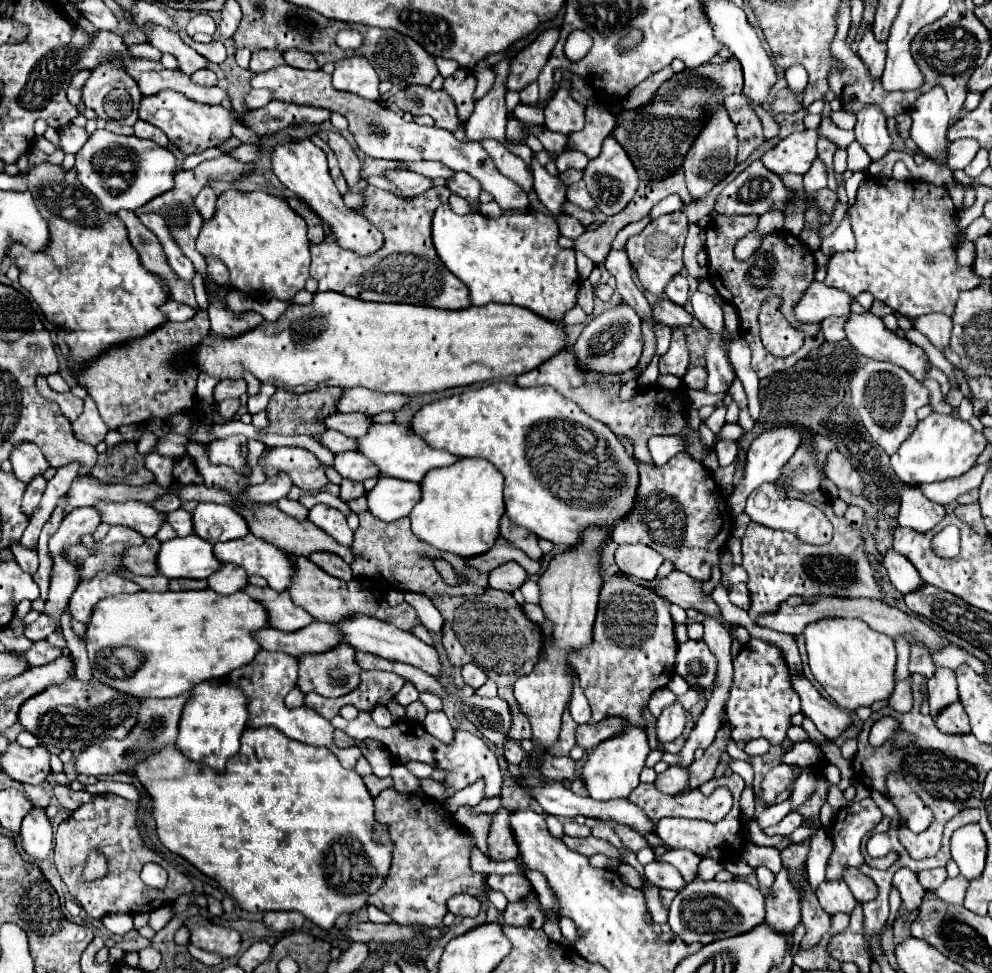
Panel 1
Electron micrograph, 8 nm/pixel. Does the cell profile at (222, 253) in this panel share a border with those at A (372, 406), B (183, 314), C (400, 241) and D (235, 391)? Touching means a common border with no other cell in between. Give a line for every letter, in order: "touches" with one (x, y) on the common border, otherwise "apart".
A: apart
B: apart
C: touches (310, 260)
D: apart

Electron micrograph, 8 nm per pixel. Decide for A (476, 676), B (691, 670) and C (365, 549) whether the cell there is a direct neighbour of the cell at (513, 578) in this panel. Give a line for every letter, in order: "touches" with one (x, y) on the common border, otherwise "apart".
A: apart
B: apart
C: touches (488, 580)

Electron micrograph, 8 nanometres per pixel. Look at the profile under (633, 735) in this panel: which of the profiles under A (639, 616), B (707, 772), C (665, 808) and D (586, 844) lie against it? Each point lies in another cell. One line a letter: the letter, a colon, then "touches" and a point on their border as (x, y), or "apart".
A: touches (635, 725)
B: apart
C: touches (633, 789)
D: apart

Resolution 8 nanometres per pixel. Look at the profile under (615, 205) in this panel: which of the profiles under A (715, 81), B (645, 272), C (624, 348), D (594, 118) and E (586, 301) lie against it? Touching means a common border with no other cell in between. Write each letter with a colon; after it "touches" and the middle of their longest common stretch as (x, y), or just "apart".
A: touches (629, 158)
B: apart
C: apart
D: touches (601, 148)
E: apart

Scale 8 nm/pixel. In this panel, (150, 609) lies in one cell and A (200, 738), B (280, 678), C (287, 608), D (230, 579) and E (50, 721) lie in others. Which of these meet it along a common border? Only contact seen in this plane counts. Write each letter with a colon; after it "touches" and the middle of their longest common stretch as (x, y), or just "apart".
A: touches (200, 682)
B: touches (243, 665)
C: touches (262, 603)
D: touches (223, 593)
E: touches (117, 689)

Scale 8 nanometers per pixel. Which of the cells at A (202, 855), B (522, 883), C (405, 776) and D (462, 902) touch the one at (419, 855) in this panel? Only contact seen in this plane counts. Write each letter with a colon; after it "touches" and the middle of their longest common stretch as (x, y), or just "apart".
A: touches (391, 851)
B: touches (485, 882)
C: touches (399, 791)
D: touches (458, 894)

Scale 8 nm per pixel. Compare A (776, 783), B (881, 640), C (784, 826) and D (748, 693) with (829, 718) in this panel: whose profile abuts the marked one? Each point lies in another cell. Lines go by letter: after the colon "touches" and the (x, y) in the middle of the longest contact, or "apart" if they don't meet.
A: apart
B: touches (836, 704)
C: apart
D: touches (796, 693)

